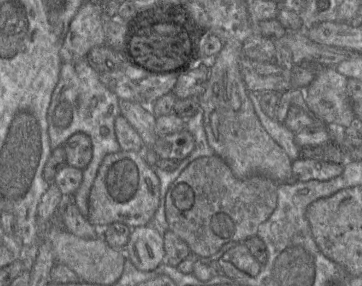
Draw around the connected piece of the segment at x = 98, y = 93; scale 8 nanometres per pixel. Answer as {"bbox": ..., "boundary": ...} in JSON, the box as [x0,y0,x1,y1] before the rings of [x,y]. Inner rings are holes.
{"bbox":[47,59,121,218],"boundary":[[[81,59],[74,63],[62,63],[58,83],[52,93],[47,113],[48,135],[51,149],[63,146],[75,133],[88,135],[92,142],[92,159],[83,169],[83,180],[73,194],[73,200],[80,213],[87,218],[89,213],[89,196],[98,169],[107,154],[121,150],[115,134],[115,120],[121,115],[119,98],[99,79],[96,72],[87,62]]]}

